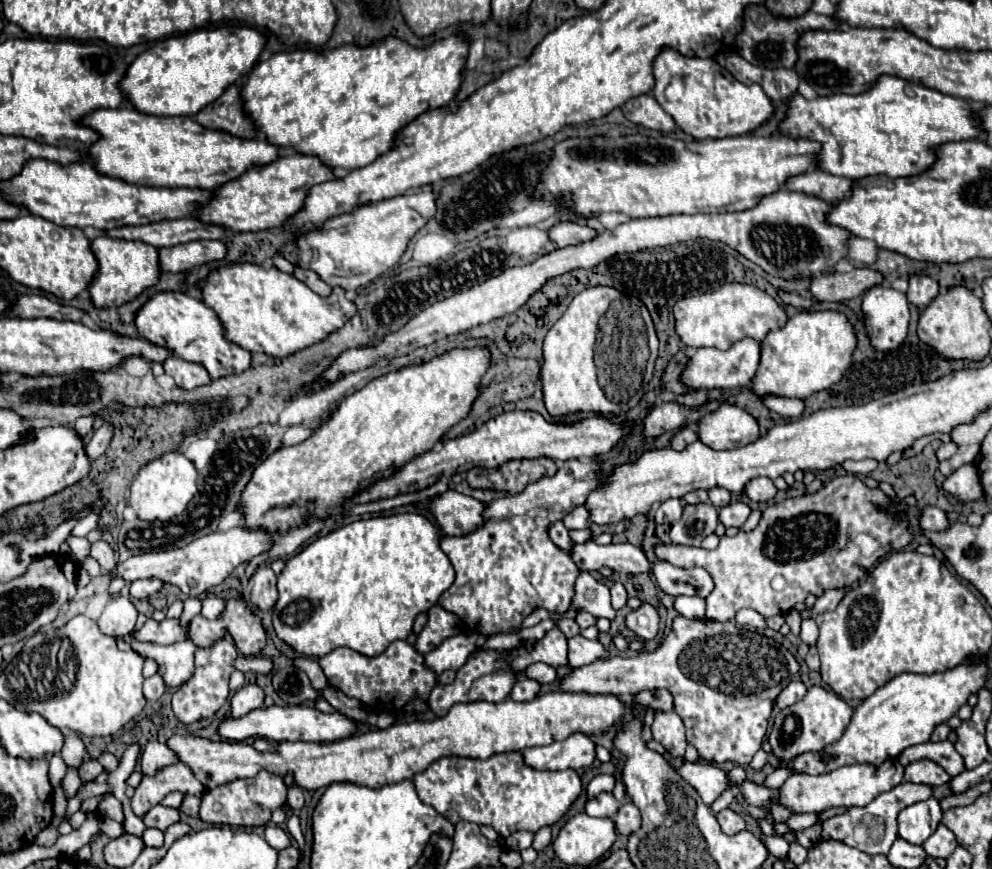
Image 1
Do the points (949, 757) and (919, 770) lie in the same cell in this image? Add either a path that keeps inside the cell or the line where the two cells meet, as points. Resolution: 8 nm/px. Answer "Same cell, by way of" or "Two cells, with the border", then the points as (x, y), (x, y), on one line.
Two cells, with the border (904, 768), (910, 763), (914, 763), (914, 761), (931, 759), (938, 763), (938, 765), (941, 765), (952, 777)

